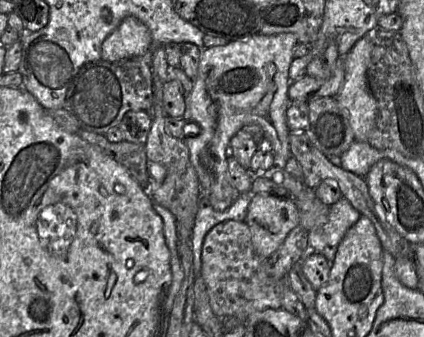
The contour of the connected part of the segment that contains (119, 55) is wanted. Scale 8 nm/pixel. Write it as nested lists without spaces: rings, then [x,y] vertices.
[[[133,16],[125,17],[118,27],[103,41],[101,60],[116,62],[123,59],[140,57],[151,51],[152,60],[153,39],[147,26]]]

